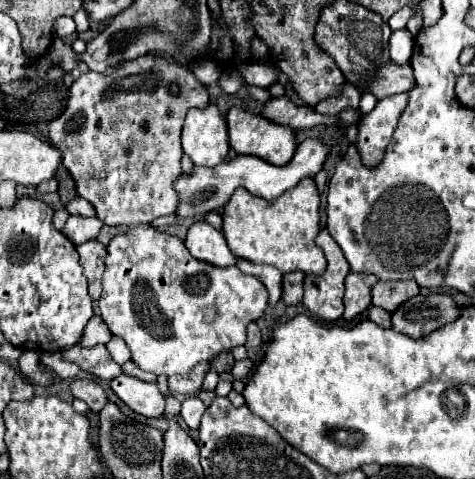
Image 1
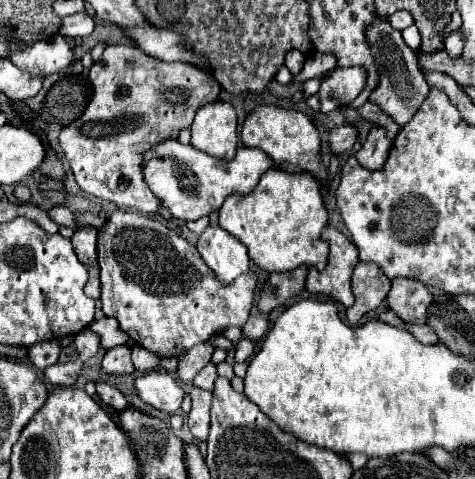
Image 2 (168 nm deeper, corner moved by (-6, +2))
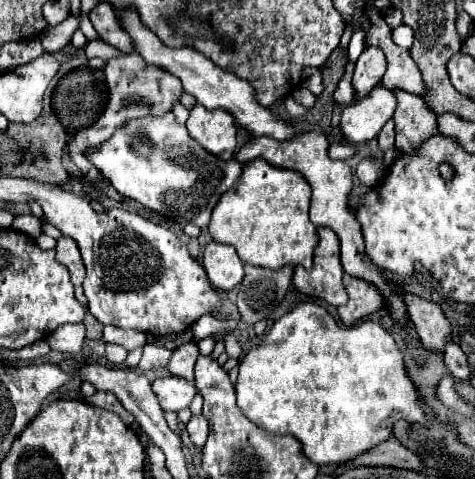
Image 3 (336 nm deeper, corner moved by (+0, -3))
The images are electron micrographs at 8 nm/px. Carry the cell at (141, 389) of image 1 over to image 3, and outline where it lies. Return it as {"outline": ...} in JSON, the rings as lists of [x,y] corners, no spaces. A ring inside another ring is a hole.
{"outline":[[[161,377],[153,381],[153,389],[157,399],[165,411],[181,411],[191,405],[197,395],[197,387],[193,381],[185,381],[181,377]]]}

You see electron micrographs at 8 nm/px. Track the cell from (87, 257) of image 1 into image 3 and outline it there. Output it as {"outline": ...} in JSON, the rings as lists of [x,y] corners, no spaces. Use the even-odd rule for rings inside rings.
{"outline":[[[59,237],[57,245],[55,245],[55,251],[57,251],[57,261],[61,265],[65,265],[69,269],[69,273],[71,273],[71,281],[75,285],[75,297],[77,297],[77,301],[85,307],[87,305],[87,299],[83,295],[85,265],[81,261],[81,253],[79,253],[77,243],[73,243],[69,237]]]}

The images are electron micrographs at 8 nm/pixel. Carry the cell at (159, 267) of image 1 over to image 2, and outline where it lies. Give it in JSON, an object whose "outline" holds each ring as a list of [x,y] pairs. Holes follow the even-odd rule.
{"outline":[[[117,210],[109,218],[109,222],[103,228],[99,228],[97,250],[99,250],[101,286],[103,286],[101,302],[105,316],[117,318],[121,330],[129,338],[133,338],[135,344],[147,348],[159,358],[179,356],[187,352],[187,348],[193,348],[195,344],[209,342],[225,328],[231,326],[243,328],[255,304],[255,292],[259,284],[255,272],[249,270],[231,284],[219,284],[219,280],[215,280],[215,276],[207,272],[207,264],[199,260],[199,252],[195,246],[191,246],[183,236],[175,234],[161,222],[151,220],[143,214]]]}

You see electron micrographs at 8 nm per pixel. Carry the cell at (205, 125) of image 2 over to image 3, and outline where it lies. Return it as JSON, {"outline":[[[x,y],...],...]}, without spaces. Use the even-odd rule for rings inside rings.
{"outline":[[[195,105],[187,119],[187,129],[191,137],[203,145],[215,157],[229,161],[233,159],[237,145],[237,127],[231,113],[225,109],[205,109],[203,105]]]}

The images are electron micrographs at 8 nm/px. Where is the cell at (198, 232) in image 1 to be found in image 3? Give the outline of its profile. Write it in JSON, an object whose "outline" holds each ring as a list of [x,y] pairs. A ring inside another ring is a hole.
{"outline":[[[211,241],[203,255],[203,265],[213,287],[231,291],[243,281],[243,263],[233,245]]]}

